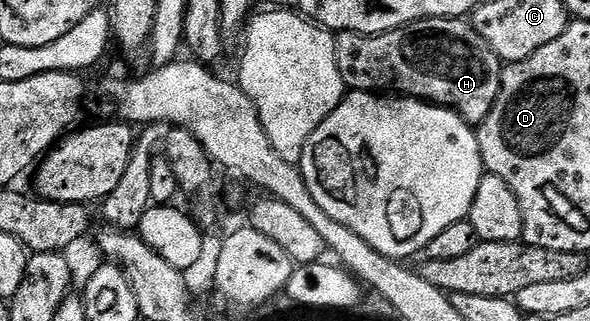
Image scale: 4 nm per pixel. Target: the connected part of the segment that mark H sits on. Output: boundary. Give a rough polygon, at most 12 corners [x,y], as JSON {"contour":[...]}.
{"contour":[[466,19],[335,36],[353,92],[483,123],[504,61]]}

